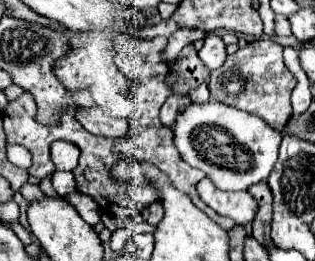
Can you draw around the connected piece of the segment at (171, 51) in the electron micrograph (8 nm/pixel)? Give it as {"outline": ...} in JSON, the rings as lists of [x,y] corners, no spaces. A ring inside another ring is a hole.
{"outline":[[[178,29],[176,33],[172,33],[168,37],[166,49],[162,51],[162,59],[166,59],[166,65],[168,67],[174,67],[176,57],[182,51],[182,47],[194,43],[196,39],[204,39],[204,33],[202,31],[196,31],[196,29]]]}

